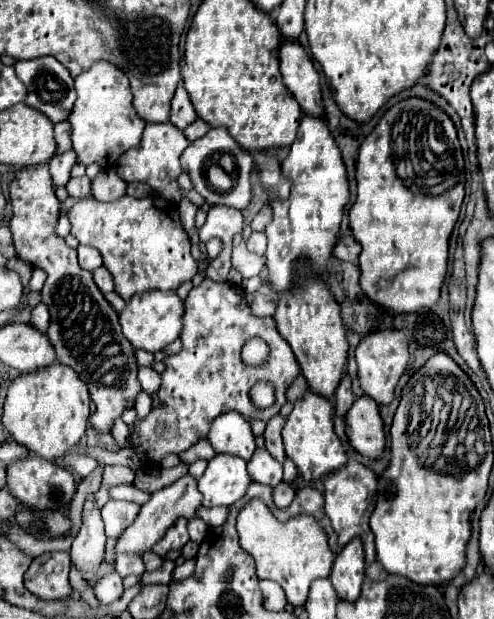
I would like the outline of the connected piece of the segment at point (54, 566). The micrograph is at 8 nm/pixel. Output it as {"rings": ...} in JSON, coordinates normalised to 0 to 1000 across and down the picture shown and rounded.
{"rings":[[[109,892],[85,895],[69,901],[69,911],[61,911],[49,937],[53,950],[81,963],[81,966],[134,966],[146,956],[142,943],[142,895],[138,892]]]}

